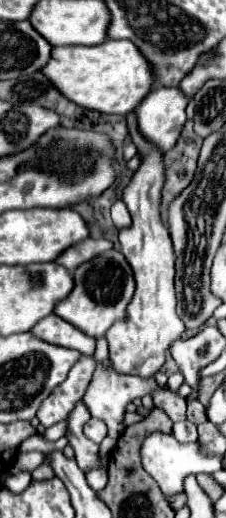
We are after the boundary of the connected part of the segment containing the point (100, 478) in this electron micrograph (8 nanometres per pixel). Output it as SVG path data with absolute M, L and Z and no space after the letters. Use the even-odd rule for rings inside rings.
M107 465L99 467L99 469L93 469L93 471L87 471L85 473L89 485L95 489L95 491L101 491L105 485L107 485Z

